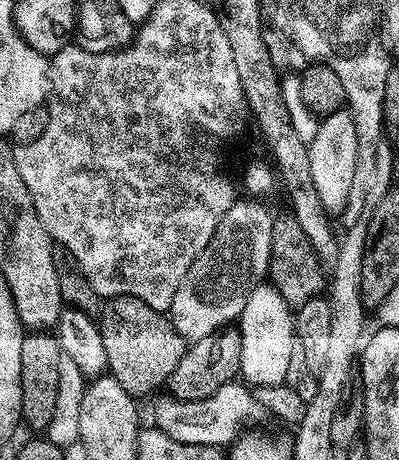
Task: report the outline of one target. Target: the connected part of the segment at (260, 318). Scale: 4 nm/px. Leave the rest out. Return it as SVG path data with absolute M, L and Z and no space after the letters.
M258 284L247 296L247 304L239 319L241 331L240 377L250 387L285 385L287 367L295 345L294 317L290 303L286 302L272 284Z

